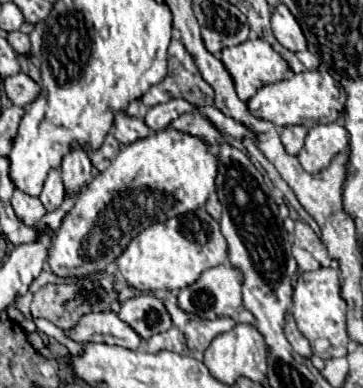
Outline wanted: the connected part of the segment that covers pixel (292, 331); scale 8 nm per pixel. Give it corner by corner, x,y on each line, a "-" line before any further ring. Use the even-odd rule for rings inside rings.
287,314
287,320
285,320
287,324
285,324
285,332
287,332
287,340
291,342
291,346
293,346
293,350
297,352
297,354
301,354
303,358
311,358
311,344
309,344
309,340
297,330
297,324
295,324
295,320
293,320
293,316
291,314

